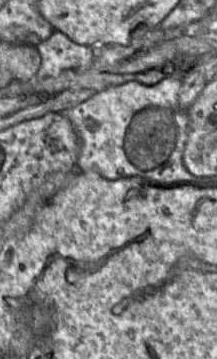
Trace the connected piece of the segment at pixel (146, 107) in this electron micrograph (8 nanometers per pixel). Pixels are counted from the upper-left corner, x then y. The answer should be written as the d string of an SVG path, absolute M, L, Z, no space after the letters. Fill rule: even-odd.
M176 56L174 64L177 65L177 72L155 85L147 86L137 81L129 81L98 91L88 100L62 111L73 124L79 138L77 170L93 170L108 180L140 176L164 184L194 183L194 178L198 177L191 174L183 164L183 152L189 133L189 116L187 110L180 106L179 92L183 77L200 58Z

